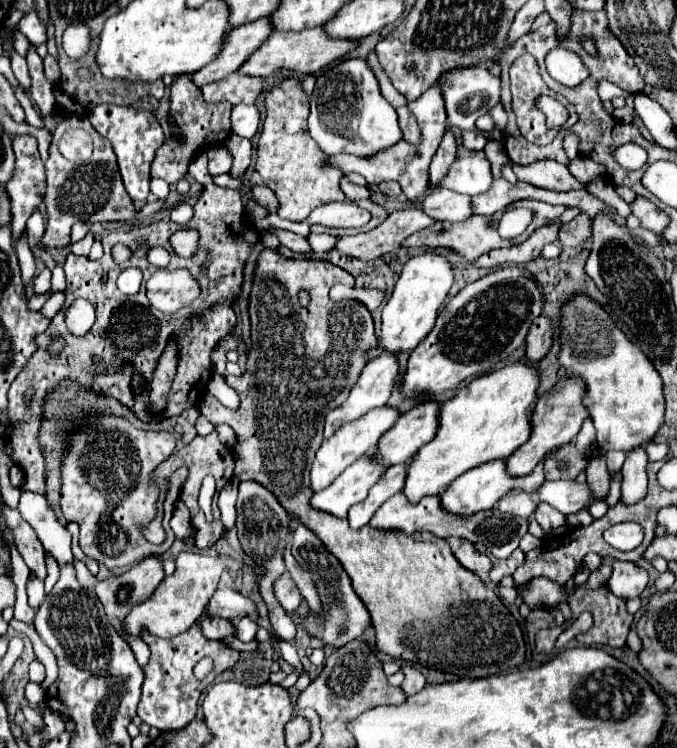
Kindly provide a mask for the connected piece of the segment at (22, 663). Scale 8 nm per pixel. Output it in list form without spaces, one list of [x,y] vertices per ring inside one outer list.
[[[12,631],[12,635],[18,635],[24,639],[24,653],[20,655],[20,659],[14,663],[14,669],[12,669],[12,675],[6,679],[4,683],[4,689],[6,689],[6,709],[10,713],[10,717],[16,713],[18,707],[30,707],[38,714],[42,715],[38,705],[30,703],[26,697],[24,697],[24,687],[29,681],[29,665],[36,659],[34,657],[34,651],[32,651],[32,643],[30,639],[24,635],[24,633],[18,633],[18,631]]]

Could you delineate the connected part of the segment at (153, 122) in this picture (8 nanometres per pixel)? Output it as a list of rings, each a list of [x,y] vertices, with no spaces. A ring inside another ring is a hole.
[[[102,103],[90,113],[90,123],[92,127],[104,135],[106,139],[112,141],[116,157],[118,157],[118,167],[126,185],[128,195],[132,201],[146,201],[150,189],[150,163],[154,159],[156,149],[164,143],[164,131],[156,119],[154,113],[144,111],[144,109],[134,109],[134,107],[120,107],[114,103]]]

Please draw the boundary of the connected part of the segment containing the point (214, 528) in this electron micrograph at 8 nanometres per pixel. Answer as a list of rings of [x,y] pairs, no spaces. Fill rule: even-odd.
[[[194,525],[196,527],[196,547],[206,549],[216,543],[222,535],[222,525]]]

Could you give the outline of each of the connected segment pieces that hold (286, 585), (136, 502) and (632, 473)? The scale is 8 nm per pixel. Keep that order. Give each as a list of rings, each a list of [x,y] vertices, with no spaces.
[[[288,571],[276,581],[274,593],[276,593],[276,597],[278,597],[278,601],[280,601],[280,605],[284,607],[286,613],[294,613],[300,607],[300,603],[302,603],[302,593],[294,585],[294,581],[292,581]]]
[[[76,415],[66,417],[64,421],[72,423],[72,431],[68,433],[68,447],[62,451],[60,457],[60,509],[66,521],[76,521],[80,525],[80,549],[86,557],[96,559],[98,563],[104,563],[108,569],[124,567],[136,561],[142,561],[144,557],[152,553],[160,553],[160,549],[152,543],[148,543],[136,523],[146,521],[154,515],[154,503],[158,499],[158,489],[148,485],[146,477],[156,469],[162,461],[166,461],[174,447],[176,439],[170,431],[142,431],[136,429],[132,423],[128,423],[126,417],[120,415]]]
[[[636,449],[636,453],[626,453],[622,467],[622,497],[624,505],[636,505],[646,497],[646,451]]]

